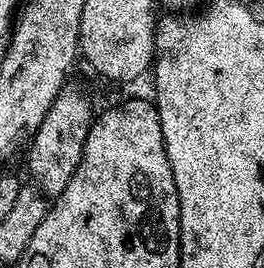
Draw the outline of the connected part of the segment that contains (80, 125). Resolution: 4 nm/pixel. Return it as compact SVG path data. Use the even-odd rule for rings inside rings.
M66 81L65 87L55 96L47 116L43 116L39 128L28 143L29 174L34 178L37 190L49 200L57 198L63 192L63 188L67 188L75 168L81 162L83 144L95 117L92 100L85 95L84 88L73 81Z

